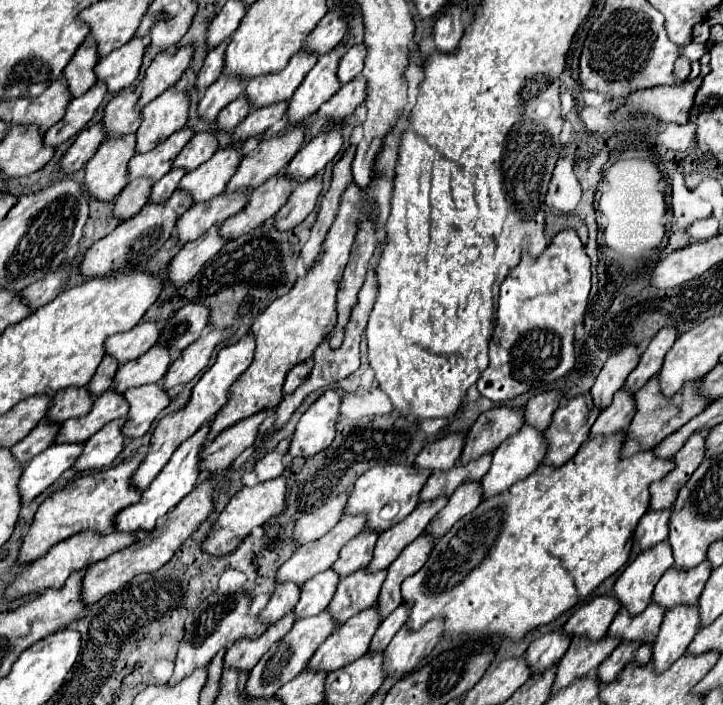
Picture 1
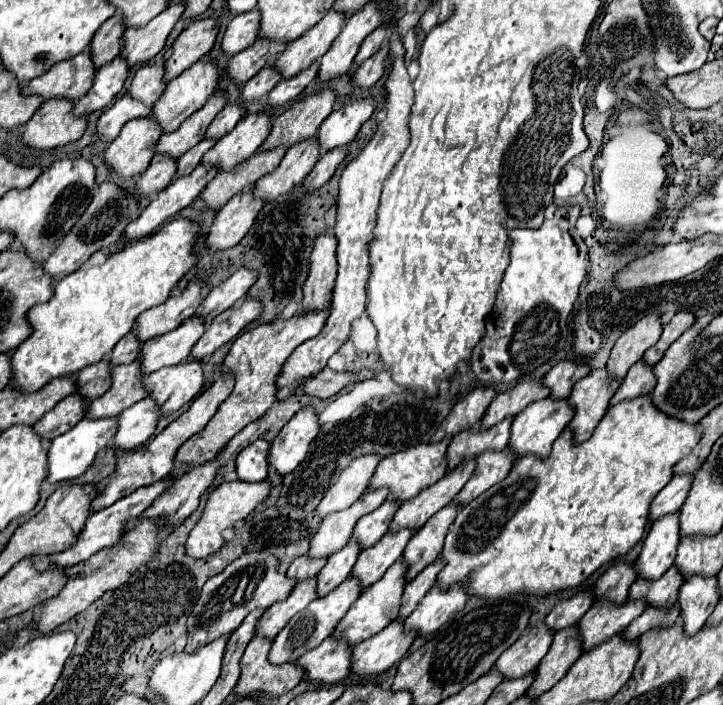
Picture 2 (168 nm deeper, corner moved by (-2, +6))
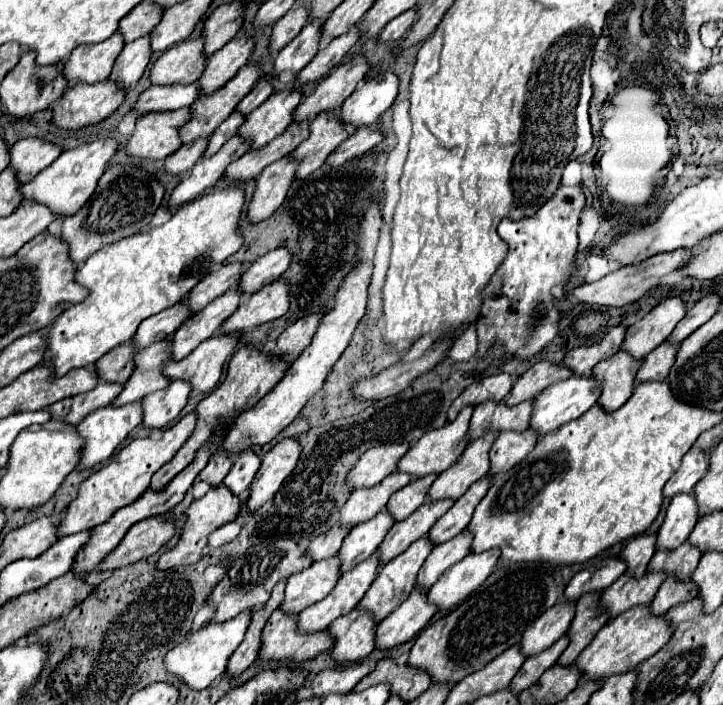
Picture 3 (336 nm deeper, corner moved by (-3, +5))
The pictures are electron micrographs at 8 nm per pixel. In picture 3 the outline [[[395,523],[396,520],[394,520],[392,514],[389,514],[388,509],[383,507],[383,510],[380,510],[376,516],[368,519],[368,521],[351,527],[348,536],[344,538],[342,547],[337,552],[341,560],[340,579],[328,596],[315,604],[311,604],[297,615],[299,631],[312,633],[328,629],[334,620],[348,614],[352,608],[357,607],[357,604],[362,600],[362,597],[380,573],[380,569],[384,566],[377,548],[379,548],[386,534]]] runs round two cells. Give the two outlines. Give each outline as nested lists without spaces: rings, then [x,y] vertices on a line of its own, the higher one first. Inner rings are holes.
[[[386,507],[366,522],[350,529],[337,555],[341,560],[341,573],[352,570],[377,551],[390,528],[396,523]]]
[[[374,551],[366,560],[356,564],[352,570],[341,573],[340,579],[328,596],[322,598],[322,600],[319,600],[315,604],[311,604],[297,615],[299,631],[312,633],[314,631],[328,629],[334,620],[337,620],[340,616],[344,616],[344,614],[348,614],[352,608],[357,607],[357,604],[362,600],[362,597],[366,594],[383,566],[384,563],[381,562],[379,551]]]

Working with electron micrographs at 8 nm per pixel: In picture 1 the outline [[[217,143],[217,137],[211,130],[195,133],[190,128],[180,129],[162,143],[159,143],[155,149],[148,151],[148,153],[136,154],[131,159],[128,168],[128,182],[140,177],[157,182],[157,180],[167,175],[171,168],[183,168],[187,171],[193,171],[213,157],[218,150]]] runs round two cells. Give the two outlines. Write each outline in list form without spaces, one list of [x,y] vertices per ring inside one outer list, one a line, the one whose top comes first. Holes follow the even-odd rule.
[[[180,129],[148,153],[136,154],[129,163],[128,182],[140,177],[151,179],[152,182],[163,178],[173,168],[178,153],[191,141],[194,134],[193,129]]]
[[[211,130],[195,133],[191,141],[178,153],[173,168],[183,168],[187,171],[197,169],[217,152],[217,143],[217,137]]]

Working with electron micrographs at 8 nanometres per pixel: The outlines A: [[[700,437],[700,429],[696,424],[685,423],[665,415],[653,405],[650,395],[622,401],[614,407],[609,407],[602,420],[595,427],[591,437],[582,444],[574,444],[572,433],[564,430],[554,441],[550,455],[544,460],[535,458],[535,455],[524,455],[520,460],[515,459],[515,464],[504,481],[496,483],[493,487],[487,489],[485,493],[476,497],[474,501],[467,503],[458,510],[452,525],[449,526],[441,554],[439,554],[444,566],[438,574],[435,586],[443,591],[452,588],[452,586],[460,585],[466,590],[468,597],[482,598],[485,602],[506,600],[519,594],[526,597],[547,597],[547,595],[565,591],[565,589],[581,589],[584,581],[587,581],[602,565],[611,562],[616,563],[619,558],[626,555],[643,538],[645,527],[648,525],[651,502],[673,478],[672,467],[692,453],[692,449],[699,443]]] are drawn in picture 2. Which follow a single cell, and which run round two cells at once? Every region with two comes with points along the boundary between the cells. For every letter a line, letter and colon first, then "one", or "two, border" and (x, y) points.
A: one

